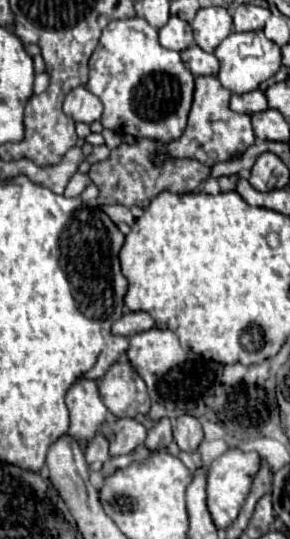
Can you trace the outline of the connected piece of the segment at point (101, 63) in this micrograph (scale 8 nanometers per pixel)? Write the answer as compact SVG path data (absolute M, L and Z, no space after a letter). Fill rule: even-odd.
M131 17L123 21L111 21L103 29L99 45L89 59L87 89L103 101L103 107L105 107L101 117L103 127L119 135L127 133L133 137L147 137L147 139L157 139L167 143L167 141L179 139L187 125L187 115L193 101L193 75L183 65L177 51L169 51L161 47L155 27L151 27L141 17Z

